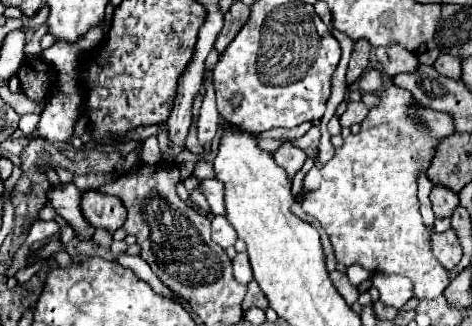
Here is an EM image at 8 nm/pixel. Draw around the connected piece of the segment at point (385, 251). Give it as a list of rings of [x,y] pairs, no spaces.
[[[389,85],[379,93],[379,103],[369,111],[369,117],[361,123],[359,135],[349,135],[333,155],[333,159],[321,169],[323,183],[317,191],[305,195],[303,211],[313,215],[325,233],[329,235],[335,257],[345,267],[361,265],[371,273],[399,273],[413,281],[417,299],[435,299],[449,285],[449,271],[435,261],[431,253],[429,231],[425,229],[419,213],[417,199],[417,177],[425,173],[435,157],[435,149],[439,141],[455,133],[453,117],[443,111],[435,111],[419,105],[413,95],[401,87]]]

